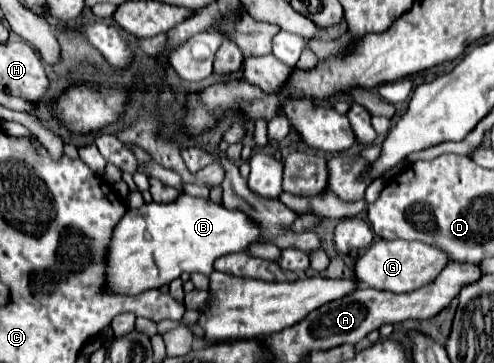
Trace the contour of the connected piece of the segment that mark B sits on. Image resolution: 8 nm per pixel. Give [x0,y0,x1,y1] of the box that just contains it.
[104,194,264,294]

